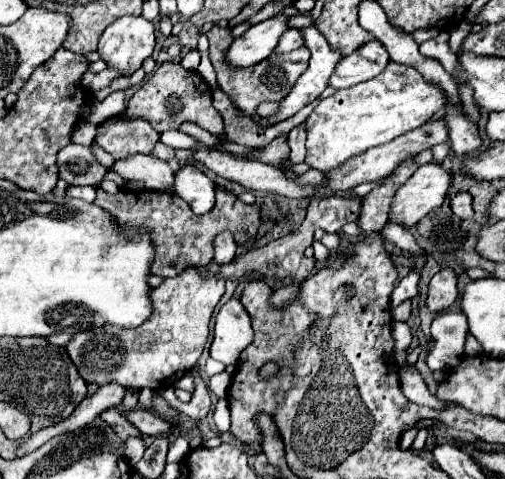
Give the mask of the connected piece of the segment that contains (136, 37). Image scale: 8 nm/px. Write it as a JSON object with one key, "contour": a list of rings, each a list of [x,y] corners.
{"contour":[[[123,16],[103,32],[99,54],[121,76],[133,74],[155,48],[155,26],[143,16]]]}

